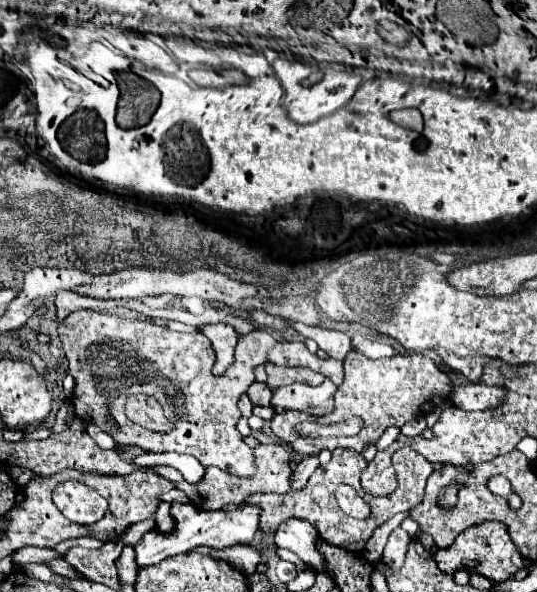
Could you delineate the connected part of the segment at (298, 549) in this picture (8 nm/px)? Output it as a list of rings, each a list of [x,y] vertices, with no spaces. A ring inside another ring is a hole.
[[[288,519],[274,533],[274,543],[284,549],[294,551],[314,571],[326,573],[328,571],[326,561],[324,557],[320,557],[320,553],[316,553],[316,537],[320,537],[320,533],[316,533],[316,527],[308,525],[308,521]],[[320,565],[324,565],[324,569],[320,569]]]

